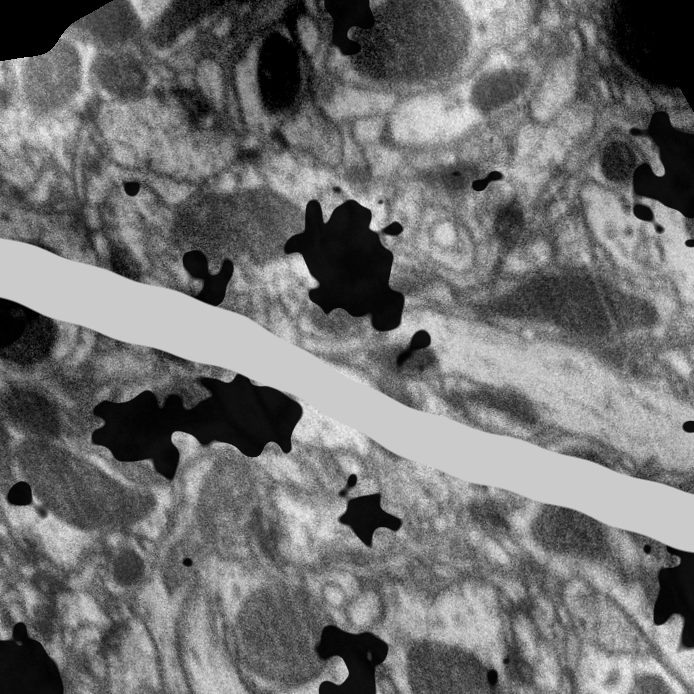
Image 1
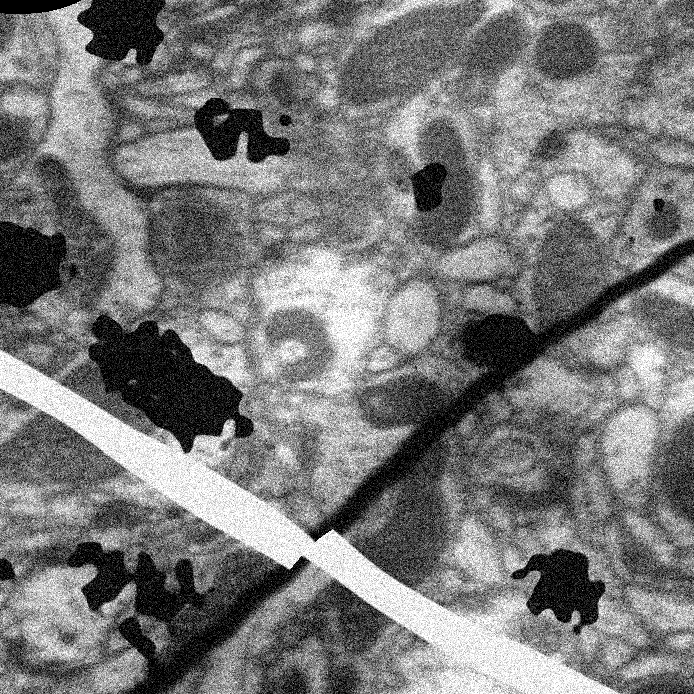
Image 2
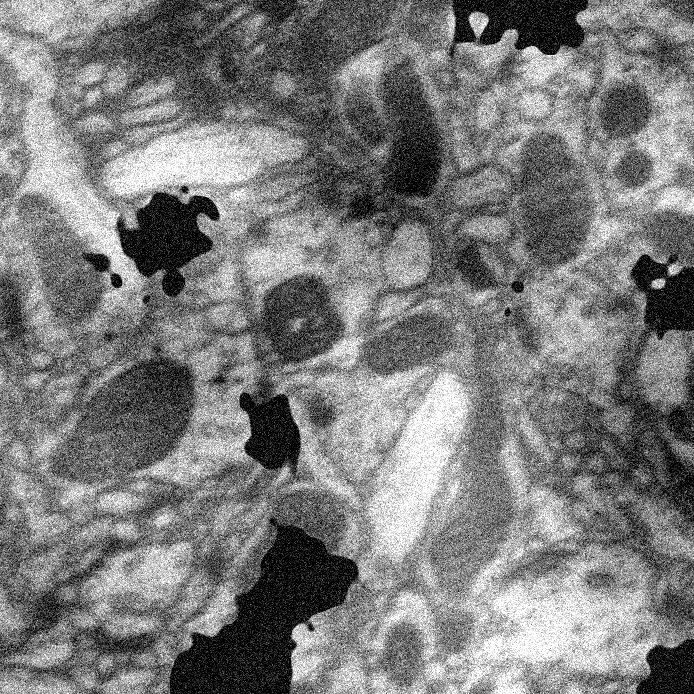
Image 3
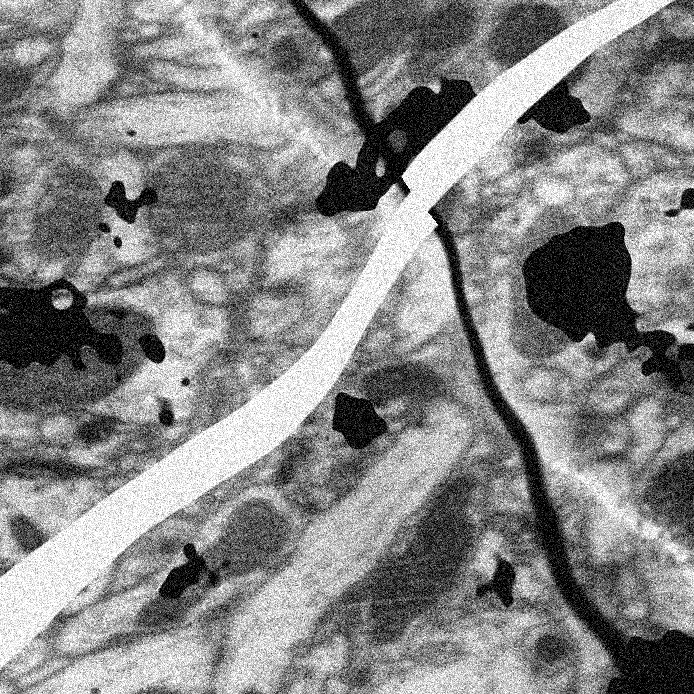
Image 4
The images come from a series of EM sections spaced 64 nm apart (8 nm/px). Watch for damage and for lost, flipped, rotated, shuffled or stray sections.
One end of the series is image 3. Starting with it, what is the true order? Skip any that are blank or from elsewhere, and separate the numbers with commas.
3, 2, 4, 1

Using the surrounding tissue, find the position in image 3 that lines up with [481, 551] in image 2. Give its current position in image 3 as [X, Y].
[549, 510]

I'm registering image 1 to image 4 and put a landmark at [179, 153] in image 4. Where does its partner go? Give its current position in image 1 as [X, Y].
[243, 665]

